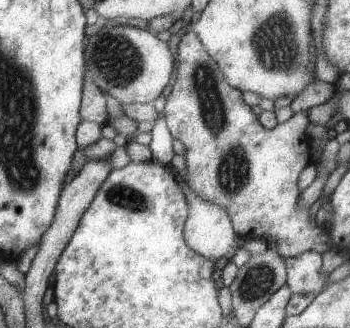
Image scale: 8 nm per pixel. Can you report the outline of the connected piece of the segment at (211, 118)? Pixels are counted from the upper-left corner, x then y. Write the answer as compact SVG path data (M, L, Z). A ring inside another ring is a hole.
M193 31L183 32L182 36L177 50L176 59L179 63L175 71L175 83L165 94L167 103L163 115L172 137L181 141L187 150L185 157L188 177L184 186L189 185L191 191L199 193L199 197L205 201L227 209L238 237L249 237L251 233L259 232L261 237L274 238L277 253L283 258L295 257L308 250L321 255L329 252L334 248L333 241L326 230L315 225L309 207L301 205L301 191L298 187L299 173L311 163L311 140L305 133L310 123L308 110L295 113L279 128L263 128L260 117L252 113L251 105L241 99L243 91L227 83L217 61L203 47L199 37Z

